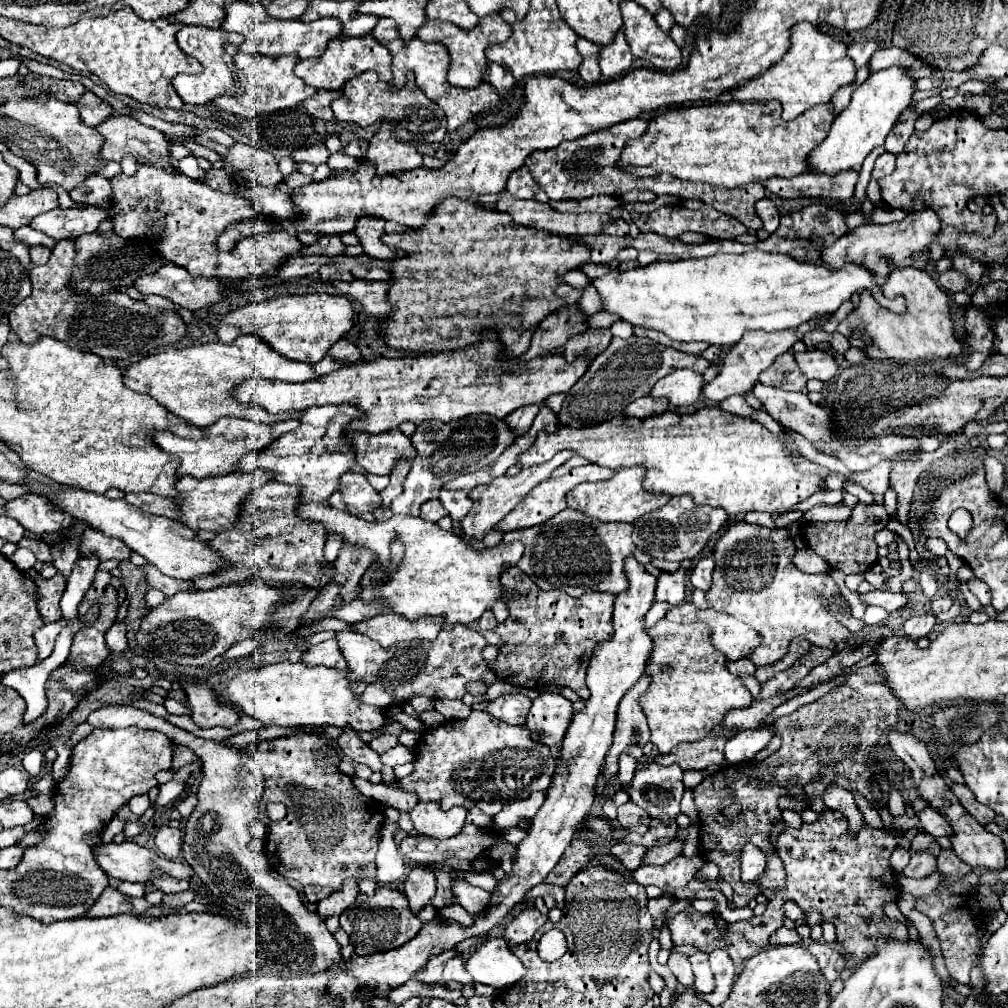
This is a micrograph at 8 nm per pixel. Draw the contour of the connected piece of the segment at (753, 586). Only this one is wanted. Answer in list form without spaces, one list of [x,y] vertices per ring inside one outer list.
[[[746,521],[734,523],[716,543],[716,569],[706,599],[712,609],[736,617],[760,635],[758,649],[748,655],[754,665],[770,665],[782,659],[792,637],[804,637],[814,645],[826,647],[832,641],[842,643],[852,635],[828,615],[826,605],[838,605],[844,613],[850,613],[848,603],[834,599],[838,587],[832,577],[826,573],[808,575],[796,569],[792,563],[794,551],[796,547],[788,531],[766,529]]]

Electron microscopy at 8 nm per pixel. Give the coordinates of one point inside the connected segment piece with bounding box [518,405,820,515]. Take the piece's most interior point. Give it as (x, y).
(719, 459)

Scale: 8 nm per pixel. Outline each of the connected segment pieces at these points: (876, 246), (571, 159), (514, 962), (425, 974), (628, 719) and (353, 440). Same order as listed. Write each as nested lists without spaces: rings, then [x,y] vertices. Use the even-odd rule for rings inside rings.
[[[926,209],[924,213],[910,213],[910,215],[906,215],[906,219],[902,223],[860,225],[860,227],[852,229],[848,235],[842,235],[834,245],[826,247],[822,251],[822,259],[832,269],[842,269],[842,265],[846,265],[846,263],[858,263],[864,269],[868,269],[870,273],[874,273],[876,281],[882,283],[888,275],[888,263],[884,261],[884,257],[892,257],[894,265],[898,265],[898,267],[924,269],[928,263],[926,247],[928,247],[928,243],[934,241],[936,229],[940,229],[940,219],[930,209]]]
[[[630,119],[626,123],[618,123],[614,127],[594,131],[586,137],[580,137],[574,141],[564,141],[556,149],[536,151],[524,161],[524,165],[528,167],[534,181],[546,191],[546,195],[550,199],[584,199],[584,197],[592,197],[592,195],[618,197],[620,193],[626,193],[630,189],[648,189],[648,191],[654,191],[656,195],[684,193],[686,181],[678,181],[670,175],[640,179],[640,177],[632,177],[632,175],[626,175],[626,173],[614,169],[616,161],[620,159],[620,151],[624,147],[624,143],[632,137],[640,137],[646,131],[646,125],[648,125],[646,119]]]
[[[502,937],[486,939],[466,961],[466,971],[476,983],[506,989],[520,981],[526,971]]]
[[[444,951],[440,955],[436,955],[436,957],[430,957],[426,961],[426,965],[414,973],[414,977],[418,981],[422,981],[422,983],[438,983],[438,981],[442,981],[442,969],[444,969],[446,961],[456,957],[456,955],[458,955],[456,951]]]
[[[642,677],[620,701],[618,705],[618,721],[616,721],[616,731],[614,731],[614,743],[612,749],[608,751],[606,763],[604,763],[604,779],[610,781],[618,773],[618,757],[620,753],[630,745],[646,745],[648,743],[648,725],[644,721],[644,713],[638,705],[640,693],[648,687],[648,677]]]
[[[392,429],[380,435],[346,431],[344,443],[356,451],[356,463],[364,467],[366,473],[374,475],[388,475],[400,457],[414,459],[416,455],[410,437],[406,437],[400,429]]]

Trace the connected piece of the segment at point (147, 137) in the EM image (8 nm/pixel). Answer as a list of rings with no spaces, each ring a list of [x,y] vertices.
[[[110,115],[104,123],[96,125],[96,131],[104,137],[104,143],[100,147],[100,157],[104,161],[120,161],[122,155],[134,155],[138,159],[138,163],[164,165],[164,169],[174,169],[170,155],[168,155],[170,143],[158,129],[146,127],[128,115]]]

